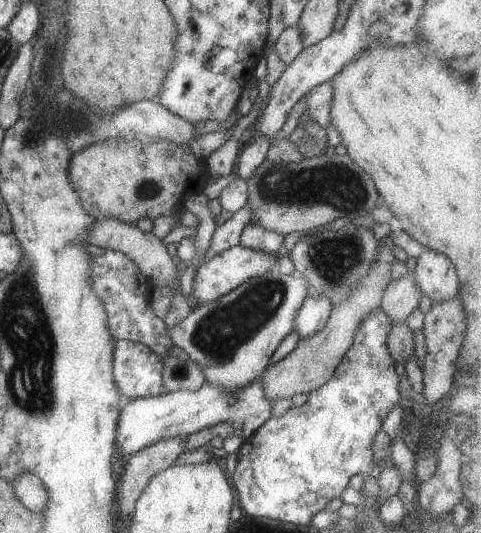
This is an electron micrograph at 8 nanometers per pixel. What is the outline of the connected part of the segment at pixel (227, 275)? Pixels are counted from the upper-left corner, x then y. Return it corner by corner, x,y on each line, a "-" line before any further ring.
241,244
230,247
228,250
214,256
205,264
199,266
194,277
194,296
199,303
216,300
233,291
236,287
241,286
247,280
266,274
269,270
277,269
279,258
282,257
271,252
254,250

